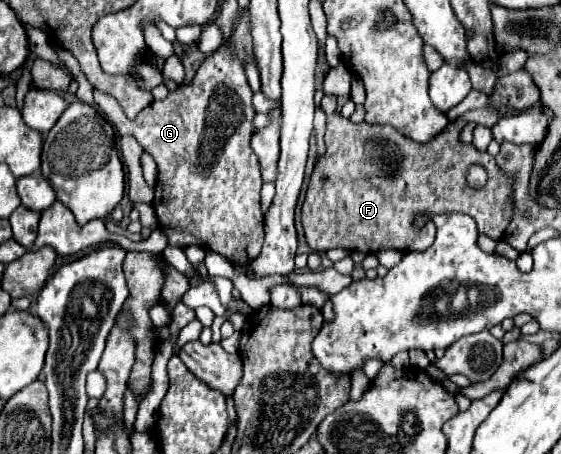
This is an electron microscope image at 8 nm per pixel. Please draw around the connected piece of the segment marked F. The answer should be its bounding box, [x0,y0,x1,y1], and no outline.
[301,95,511,253]

